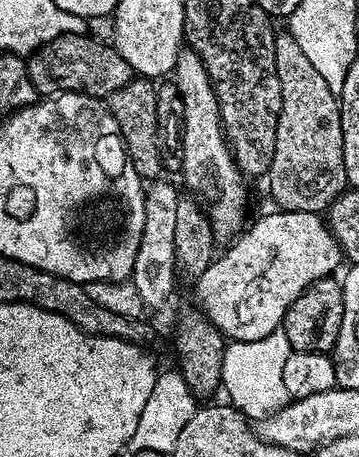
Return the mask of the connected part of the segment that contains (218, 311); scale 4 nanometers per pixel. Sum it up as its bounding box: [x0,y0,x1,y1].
[195,211,343,341]

